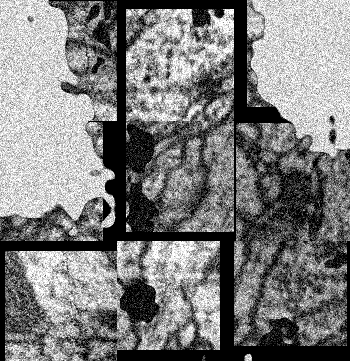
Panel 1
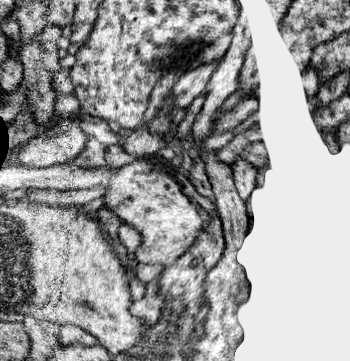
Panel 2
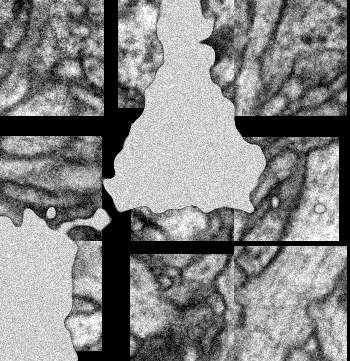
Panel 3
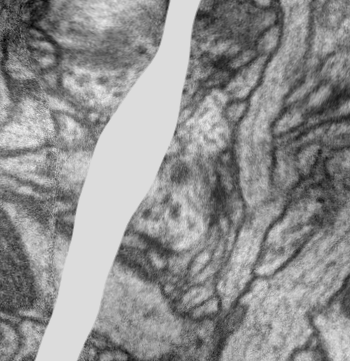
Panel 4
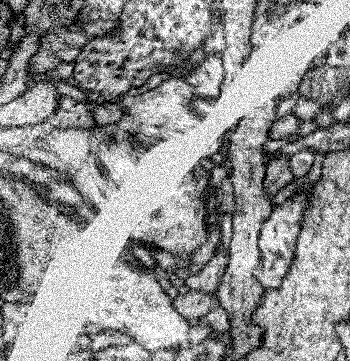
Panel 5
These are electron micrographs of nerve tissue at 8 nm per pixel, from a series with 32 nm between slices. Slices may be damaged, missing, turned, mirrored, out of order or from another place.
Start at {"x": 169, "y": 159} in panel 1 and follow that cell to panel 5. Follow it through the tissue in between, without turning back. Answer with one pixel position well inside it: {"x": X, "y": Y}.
{"x": 302, "y": 161}

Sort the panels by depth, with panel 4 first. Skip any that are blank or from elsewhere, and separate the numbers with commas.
4, 5, 3, 2, 1

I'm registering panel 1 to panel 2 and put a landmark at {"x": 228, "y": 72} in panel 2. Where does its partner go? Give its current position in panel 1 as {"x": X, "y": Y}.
{"x": 242, "y": 312}

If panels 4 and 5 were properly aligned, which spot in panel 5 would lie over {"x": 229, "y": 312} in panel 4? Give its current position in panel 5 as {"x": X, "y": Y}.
{"x": 243, "y": 331}

